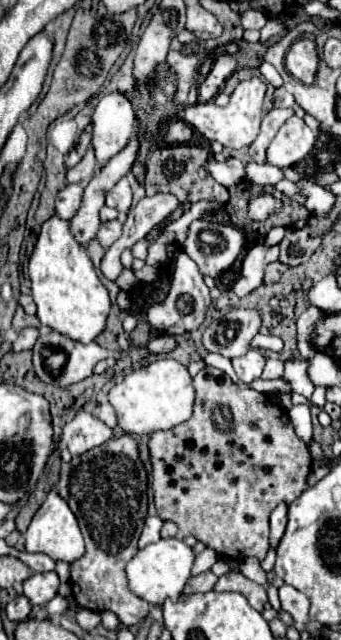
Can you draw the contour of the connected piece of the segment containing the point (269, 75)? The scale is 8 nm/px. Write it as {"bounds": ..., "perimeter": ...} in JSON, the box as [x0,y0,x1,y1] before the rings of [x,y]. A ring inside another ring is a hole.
{"bounds":[259,62,283,88],"perimeter":[[[263,62],[261,66],[259,66],[259,70],[261,70],[261,74],[263,74],[263,78],[269,82],[269,84],[273,84],[275,88],[279,88],[279,86],[283,86],[283,80],[281,80],[281,76],[279,76],[279,72],[269,64],[269,62]]]}

